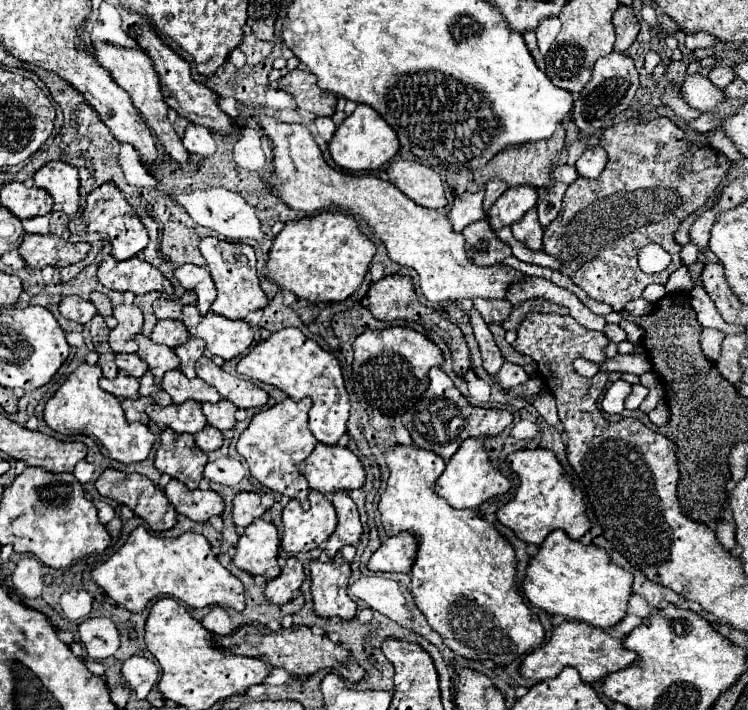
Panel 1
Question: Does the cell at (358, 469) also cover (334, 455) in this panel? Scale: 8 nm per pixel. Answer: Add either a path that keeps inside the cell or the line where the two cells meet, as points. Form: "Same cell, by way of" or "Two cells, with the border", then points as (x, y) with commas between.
Same cell, by way of (346, 460)

